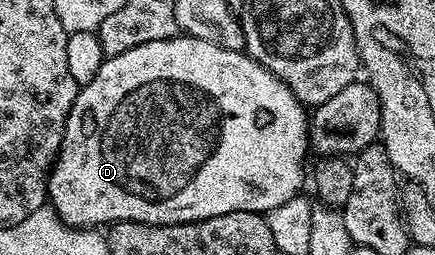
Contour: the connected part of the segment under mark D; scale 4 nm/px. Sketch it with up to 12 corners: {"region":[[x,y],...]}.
{"region":[[245,51],[107,56],[50,169],[71,228],[268,214],[308,112]]}

